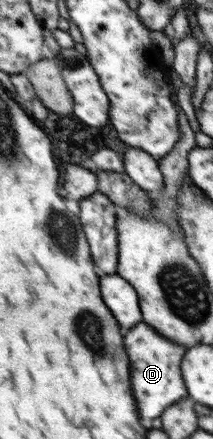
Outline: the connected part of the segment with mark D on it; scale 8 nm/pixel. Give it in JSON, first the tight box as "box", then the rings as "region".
{"box":[123,320,187,422],"region":[[[143,320],[123,334],[123,344],[130,361],[131,392],[137,403],[138,415],[142,419],[148,422],[159,417],[169,405],[187,397],[187,388],[181,373],[181,360],[186,352],[184,346],[156,333]]]}

